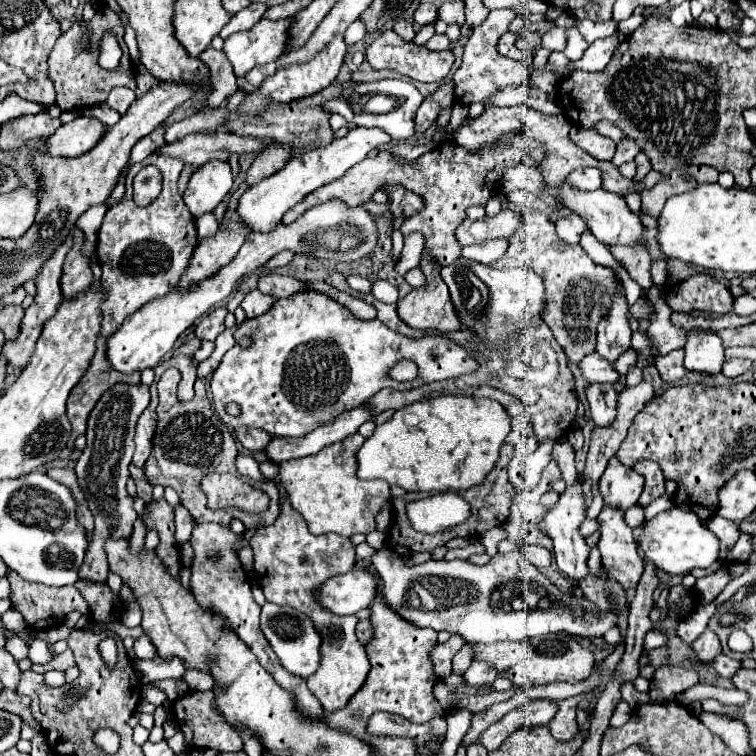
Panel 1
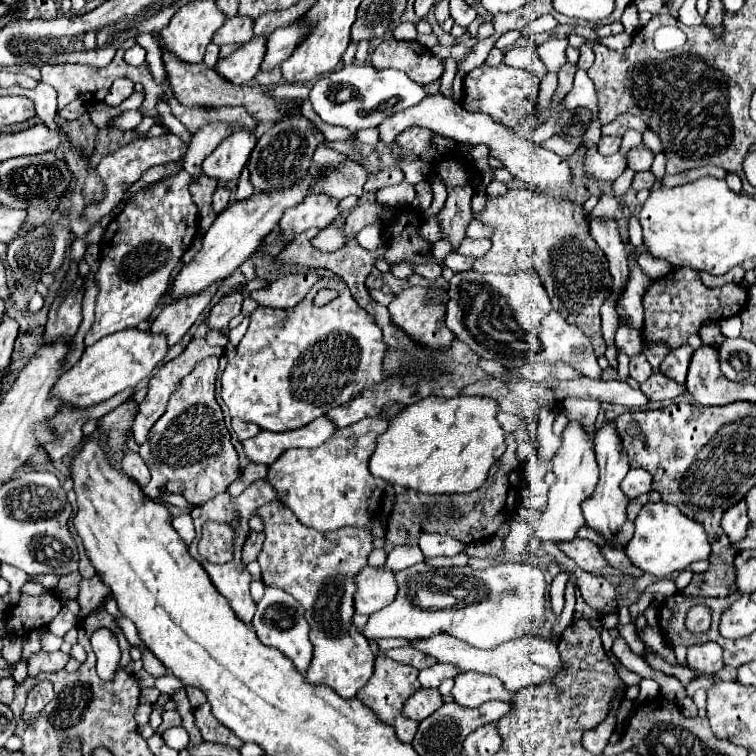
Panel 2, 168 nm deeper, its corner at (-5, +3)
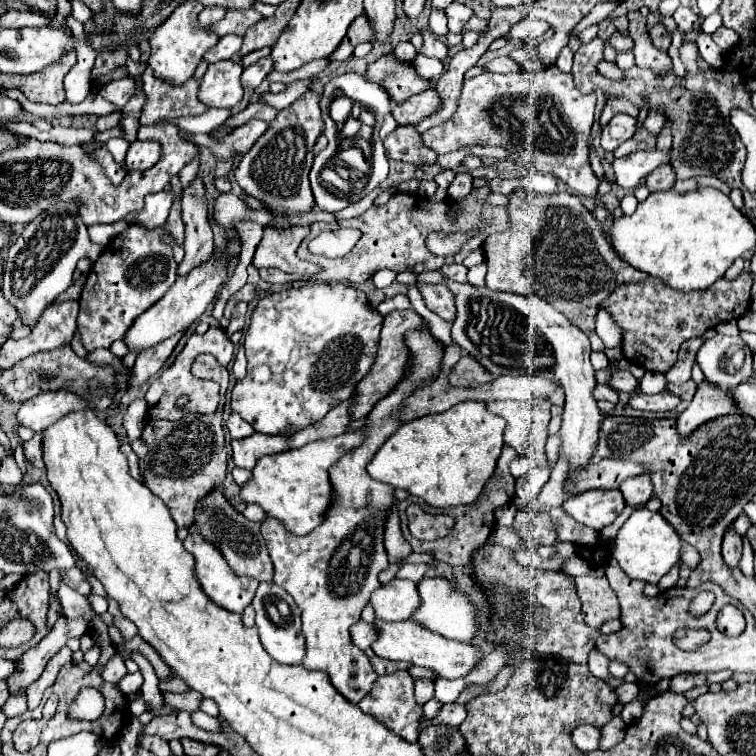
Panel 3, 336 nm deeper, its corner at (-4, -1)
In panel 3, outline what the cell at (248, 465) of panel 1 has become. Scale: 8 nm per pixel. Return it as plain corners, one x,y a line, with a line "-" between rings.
190,533
184,539
184,547
194,555
196,559
196,577
204,589
204,593
220,607
234,611
234,613
242,613
246,609
246,605
250,605
250,601
254,599
258,581
252,577
238,577
228,563
224,561
224,555
220,555
220,549
212,543
208,543
208,539
204,539
200,533

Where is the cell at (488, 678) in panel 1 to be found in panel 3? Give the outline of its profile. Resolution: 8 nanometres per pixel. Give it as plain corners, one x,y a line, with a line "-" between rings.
454,701
454,703
448,703
448,705
442,705
442,709
440,709
440,713
438,713
438,717
432,721
432,723
436,723
436,721
442,721
442,725
460,725
464,719
466,719
466,715
468,715
468,709
466,709
466,705
464,703
458,703
458,701

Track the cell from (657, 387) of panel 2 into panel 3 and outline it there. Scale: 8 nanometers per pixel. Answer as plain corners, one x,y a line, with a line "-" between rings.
690,379
690,381
682,383
682,385
668,385
668,387
666,387
666,391
674,393
674,395
676,395
676,397
680,397
682,401
690,403
690,401
692,401
692,397
694,397
694,393
696,393
696,383

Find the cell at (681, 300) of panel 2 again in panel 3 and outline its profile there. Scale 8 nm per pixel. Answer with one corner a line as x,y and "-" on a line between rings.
744,271
738,279
726,281
720,279
704,291
672,291
664,283
648,277
642,283
620,285
606,301
604,309
618,321
624,331
624,357
646,371
664,373
668,371
678,357
680,345
690,337
700,337
706,329
716,327
718,323
736,321
750,309
750,287
754,277

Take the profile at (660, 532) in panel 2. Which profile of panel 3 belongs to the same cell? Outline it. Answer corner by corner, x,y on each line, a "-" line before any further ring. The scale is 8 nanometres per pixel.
638,507
616,535
614,557
620,563
620,567
628,573
628,577
656,585
662,575
666,575
674,565
680,563
682,543
684,539
680,537
680,533
674,531
674,527
658,511

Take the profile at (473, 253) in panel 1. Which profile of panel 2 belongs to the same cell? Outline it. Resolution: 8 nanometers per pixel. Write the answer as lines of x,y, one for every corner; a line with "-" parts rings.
449,253
445,259
445,265
453,271
453,273
461,273
461,271
469,271
473,267
473,259
459,255
459,253

